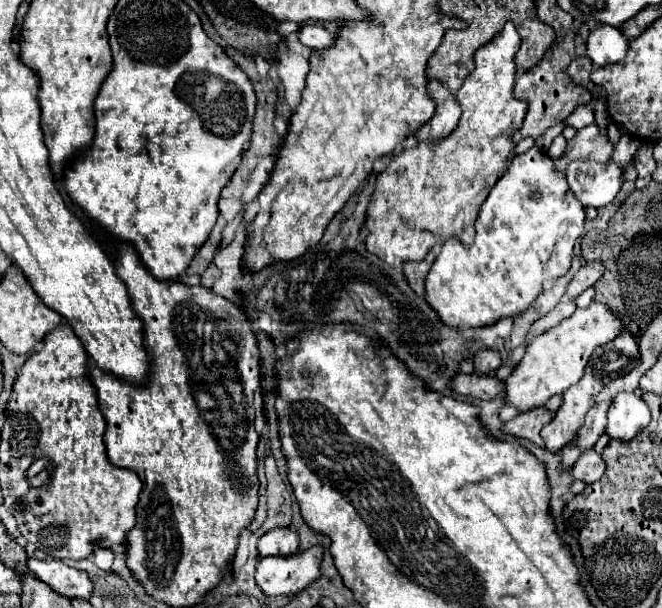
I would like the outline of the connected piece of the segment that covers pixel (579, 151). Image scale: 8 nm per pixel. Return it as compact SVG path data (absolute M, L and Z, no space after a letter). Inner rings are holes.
M587 125L579 129L573 139L567 141L565 153L559 159L553 159L553 167L555 171L565 175L565 167L569 167L573 159L579 161L593 159L597 163L605 163L605 159L611 159L611 153L613 153L613 145L609 143L609 139L595 125Z

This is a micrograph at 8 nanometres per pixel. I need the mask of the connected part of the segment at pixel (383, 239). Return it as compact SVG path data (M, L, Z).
M507 21L493 41L475 51L475 69L465 77L457 101L439 81L427 83L427 91L435 101L435 115L429 125L417 131L417 141L439 141L439 145L421 143L413 149L403 149L391 159L387 169L375 179L375 193L363 223L369 231L365 237L367 251L387 265L423 261L435 245L443 245L453 237L465 247L473 243L477 213L509 165L511 135L521 127L527 111L527 103L513 97L517 73L513 55L519 45L519 33Z

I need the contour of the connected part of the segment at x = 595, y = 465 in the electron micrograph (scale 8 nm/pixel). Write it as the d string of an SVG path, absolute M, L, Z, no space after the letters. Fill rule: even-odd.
M591 449L591 451L585 451L585 453L577 459L577 463L575 463L573 469L571 469L571 475L573 475L575 479L579 479L579 481L595 483L595 481L601 479L603 471L605 471L605 463L603 463L601 455L597 455L597 453Z

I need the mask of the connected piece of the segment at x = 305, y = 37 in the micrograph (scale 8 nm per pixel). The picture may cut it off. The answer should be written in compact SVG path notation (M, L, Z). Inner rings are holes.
M307 23L299 27L299 41L311 49L325 49L335 43L335 33L325 31L317 23Z

